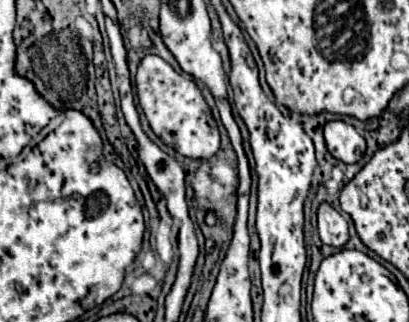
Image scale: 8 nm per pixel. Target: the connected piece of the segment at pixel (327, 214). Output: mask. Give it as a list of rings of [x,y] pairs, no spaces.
[[[328,202],[318,208],[318,234],[324,244],[334,248],[342,248],[348,242],[348,222]]]

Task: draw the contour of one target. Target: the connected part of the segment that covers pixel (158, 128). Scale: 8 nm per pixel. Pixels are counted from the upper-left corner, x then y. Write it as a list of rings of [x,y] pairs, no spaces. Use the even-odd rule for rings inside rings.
[[[144,56],[136,72],[136,90],[152,132],[166,146],[191,159],[209,159],[218,152],[218,124],[191,76],[176,72],[160,56]]]

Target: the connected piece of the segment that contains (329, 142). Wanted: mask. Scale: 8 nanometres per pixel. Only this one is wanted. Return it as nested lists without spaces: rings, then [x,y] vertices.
[[[332,120],[324,126],[324,138],[328,152],[346,164],[354,164],[364,156],[366,140],[356,132],[352,124]]]

